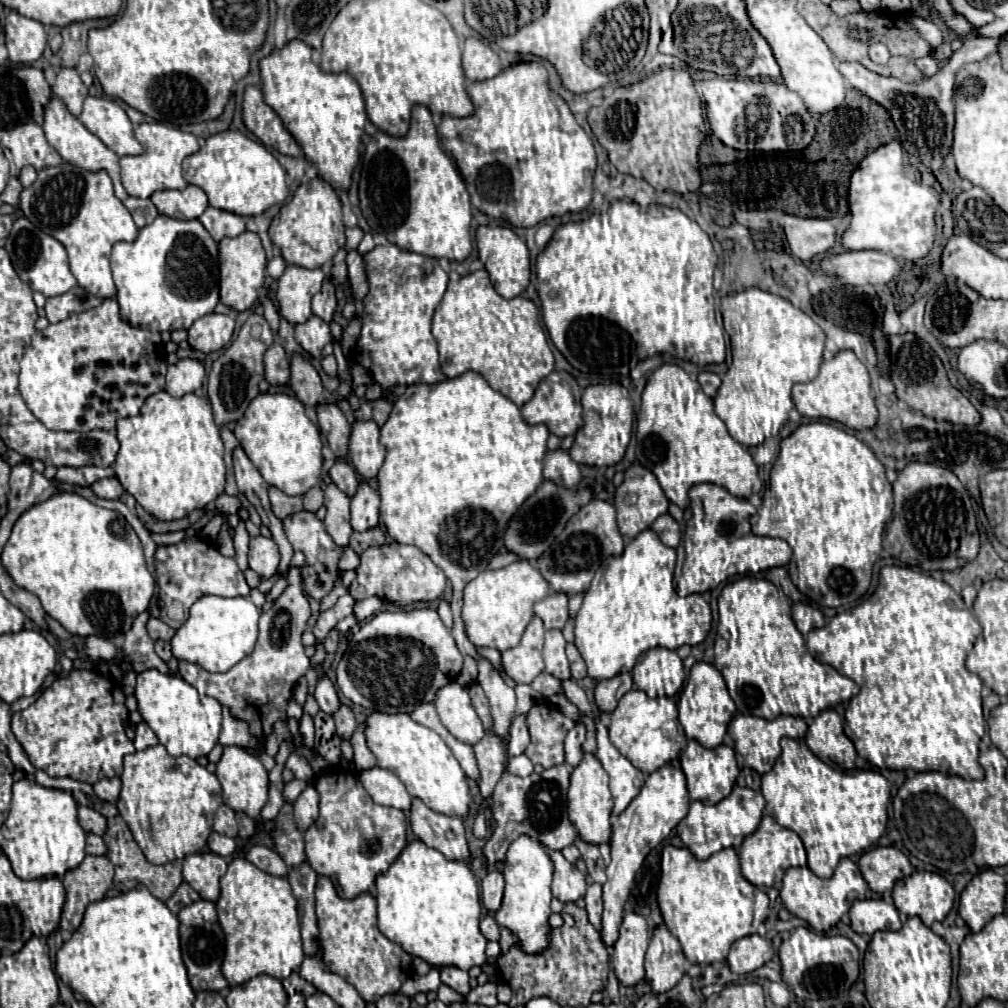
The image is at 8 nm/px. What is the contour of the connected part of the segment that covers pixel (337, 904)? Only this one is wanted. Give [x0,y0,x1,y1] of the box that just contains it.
[316,875,412,1003]

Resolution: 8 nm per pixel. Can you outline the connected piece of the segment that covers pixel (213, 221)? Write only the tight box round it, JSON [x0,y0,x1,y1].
[200,207,246,241]

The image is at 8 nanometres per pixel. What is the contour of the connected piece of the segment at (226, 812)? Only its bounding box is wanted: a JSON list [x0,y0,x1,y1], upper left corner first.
[214,805,238,837]

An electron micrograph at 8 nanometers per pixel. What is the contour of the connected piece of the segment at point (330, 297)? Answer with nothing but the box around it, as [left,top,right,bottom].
[312,277,336,323]

